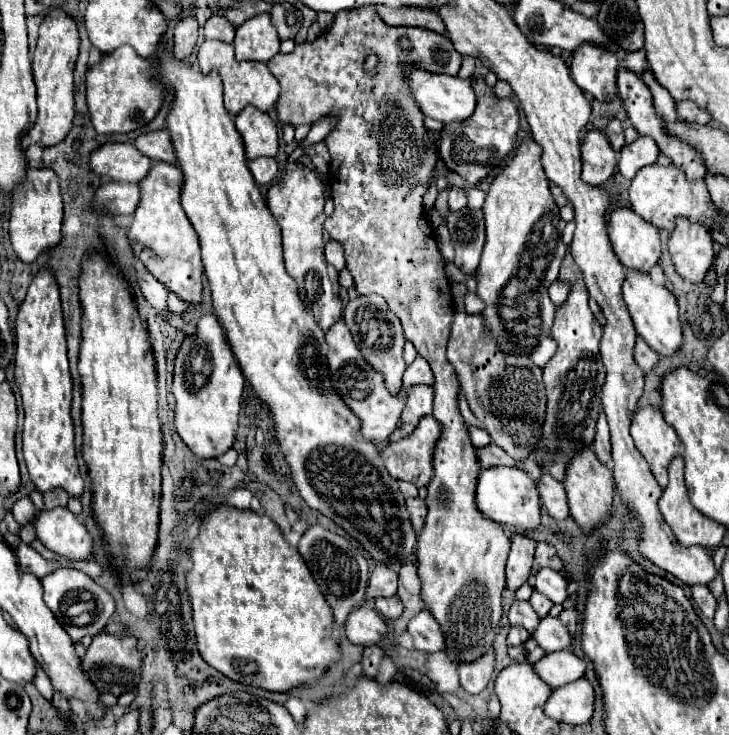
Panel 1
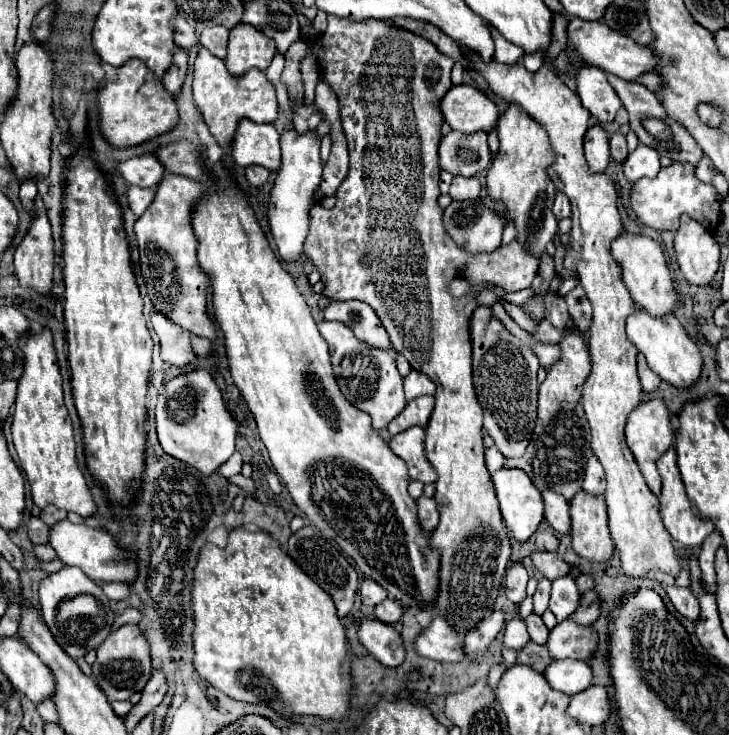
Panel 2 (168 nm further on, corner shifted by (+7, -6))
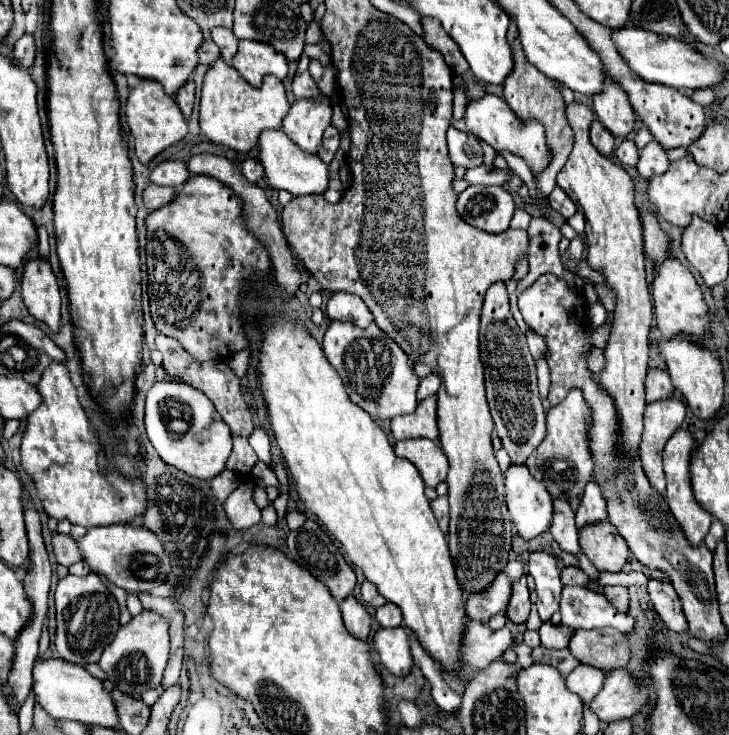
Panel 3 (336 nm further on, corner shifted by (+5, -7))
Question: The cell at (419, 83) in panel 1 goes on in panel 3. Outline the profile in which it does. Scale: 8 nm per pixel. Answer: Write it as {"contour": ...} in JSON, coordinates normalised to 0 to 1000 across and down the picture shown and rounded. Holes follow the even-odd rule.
{"contour":[[[664,129],[658,135],[645,137],[642,146],[639,146],[639,154],[636,154],[636,165],[639,165],[642,178],[647,184],[653,184],[664,195],[675,197],[680,205],[691,203],[691,205],[700,205],[700,208],[716,214],[727,224],[730,235],[743,233],[749,227],[749,222],[754,219],[754,205],[752,205],[749,189],[746,189],[746,173],[738,165],[716,167],[700,151],[700,146],[694,143],[694,137],[686,135],[686,132],[680,132],[680,129]]]}

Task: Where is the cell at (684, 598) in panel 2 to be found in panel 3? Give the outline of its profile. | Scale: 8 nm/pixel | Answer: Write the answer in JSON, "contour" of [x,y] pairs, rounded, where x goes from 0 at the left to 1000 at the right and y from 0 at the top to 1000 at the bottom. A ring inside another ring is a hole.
{"contour":[[[894,788],[889,793],[889,807],[897,820],[897,829],[911,842],[914,853],[922,859],[944,859],[941,839],[936,837],[936,820],[930,815],[930,807],[925,804],[919,790],[900,790]]]}

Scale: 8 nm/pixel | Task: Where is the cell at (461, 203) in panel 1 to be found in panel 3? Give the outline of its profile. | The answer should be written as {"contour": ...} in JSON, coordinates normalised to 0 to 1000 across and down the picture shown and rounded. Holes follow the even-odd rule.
{"contour":[[[664,224],[642,230],[636,244],[642,252],[694,252],[700,246],[700,238],[686,230],[667,230]]]}

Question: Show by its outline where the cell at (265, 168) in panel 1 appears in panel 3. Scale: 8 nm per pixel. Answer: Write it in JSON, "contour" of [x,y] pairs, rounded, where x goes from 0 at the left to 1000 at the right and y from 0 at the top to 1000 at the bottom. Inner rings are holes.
{"contour":[[[337,216],[332,222],[332,235],[343,249],[354,249],[362,241],[362,227],[354,216]]]}

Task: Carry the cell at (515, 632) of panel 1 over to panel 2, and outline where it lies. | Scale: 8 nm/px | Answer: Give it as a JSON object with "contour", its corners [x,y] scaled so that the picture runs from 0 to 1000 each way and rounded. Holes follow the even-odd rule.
{"contour":[[[705,841],[694,849],[691,857],[691,879],[713,884],[727,873],[727,863],[722,857],[722,846],[716,841]]]}

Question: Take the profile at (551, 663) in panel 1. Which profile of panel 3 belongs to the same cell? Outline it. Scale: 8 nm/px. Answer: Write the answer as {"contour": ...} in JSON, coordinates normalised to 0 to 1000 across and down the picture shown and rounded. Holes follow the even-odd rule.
{"contour":[[[793,905],[776,918],[776,935],[790,943],[801,956],[809,956],[829,932],[829,916],[809,905]]]}

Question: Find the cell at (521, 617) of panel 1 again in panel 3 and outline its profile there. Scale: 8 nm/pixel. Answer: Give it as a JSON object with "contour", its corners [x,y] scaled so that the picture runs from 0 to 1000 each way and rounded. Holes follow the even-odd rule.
{"contour":[[[746,845],[743,853],[738,856],[738,861],[741,861],[743,878],[749,883],[774,883],[782,872],[785,856],[776,850],[760,850],[757,845]]]}

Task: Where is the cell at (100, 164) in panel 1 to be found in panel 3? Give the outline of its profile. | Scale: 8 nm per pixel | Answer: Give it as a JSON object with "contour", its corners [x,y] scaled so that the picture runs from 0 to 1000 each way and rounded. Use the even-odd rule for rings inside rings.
{"contour":[[[222,219],[206,235],[206,246],[209,249],[225,252],[225,254],[241,254],[241,257],[258,241],[261,241],[261,235],[255,233],[255,222],[252,219]]]}

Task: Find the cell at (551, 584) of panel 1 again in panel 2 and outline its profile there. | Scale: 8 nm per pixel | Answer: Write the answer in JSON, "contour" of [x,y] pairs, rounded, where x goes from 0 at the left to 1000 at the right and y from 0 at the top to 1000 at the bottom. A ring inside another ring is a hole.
{"contour":[[[774,784],[774,786],[763,786],[757,792],[757,814],[754,814],[754,830],[760,833],[760,838],[765,841],[765,846],[779,844],[790,827],[796,824],[798,808],[790,800],[787,786]]]}

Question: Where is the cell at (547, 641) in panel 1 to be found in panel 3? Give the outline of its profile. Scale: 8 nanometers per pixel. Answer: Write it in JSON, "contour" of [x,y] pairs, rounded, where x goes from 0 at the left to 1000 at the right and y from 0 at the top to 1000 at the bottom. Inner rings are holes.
{"contour":[[[790,856],[779,875],[782,888],[804,905],[826,913],[853,910],[864,897],[864,878],[845,856]]]}

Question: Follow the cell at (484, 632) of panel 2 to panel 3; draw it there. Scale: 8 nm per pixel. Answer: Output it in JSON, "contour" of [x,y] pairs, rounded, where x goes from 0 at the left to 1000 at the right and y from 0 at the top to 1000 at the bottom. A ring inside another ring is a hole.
{"contour":[[[686,780],[669,804],[658,810],[647,810],[639,820],[639,837],[647,845],[669,850],[669,845],[683,837],[694,834],[694,820],[700,815],[700,790],[691,780]]]}

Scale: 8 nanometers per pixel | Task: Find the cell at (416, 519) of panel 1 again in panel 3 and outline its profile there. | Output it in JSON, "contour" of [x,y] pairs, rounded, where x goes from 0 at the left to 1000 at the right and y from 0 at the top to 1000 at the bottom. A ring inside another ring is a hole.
{"contour":[[[598,676],[593,682],[593,695],[604,712],[604,720],[615,725],[615,676]]]}

